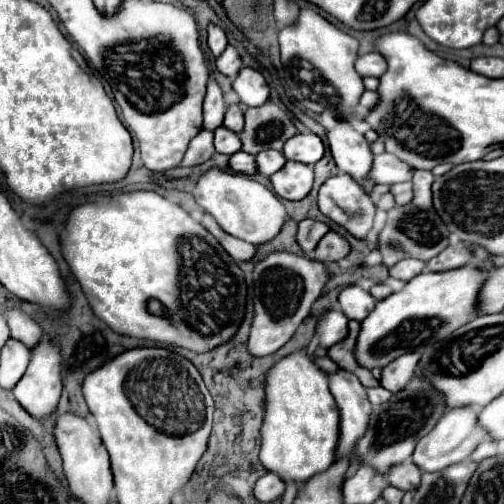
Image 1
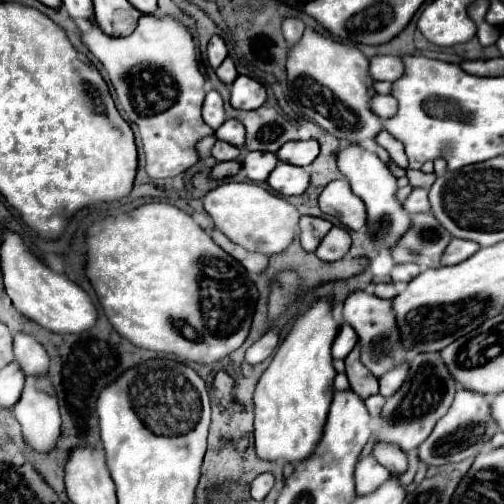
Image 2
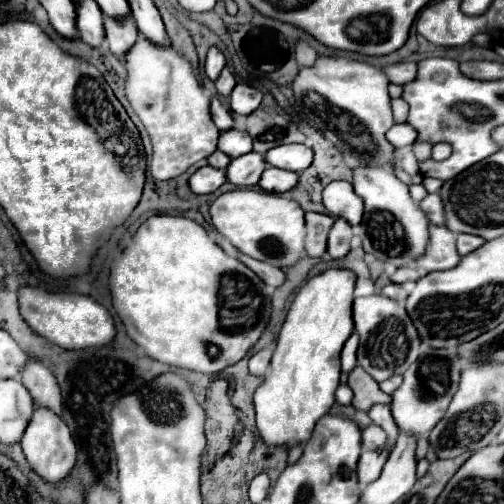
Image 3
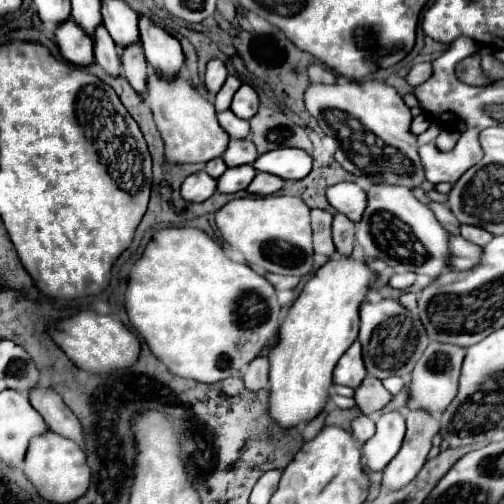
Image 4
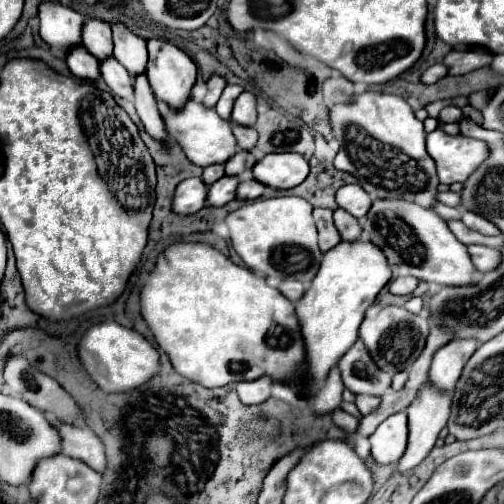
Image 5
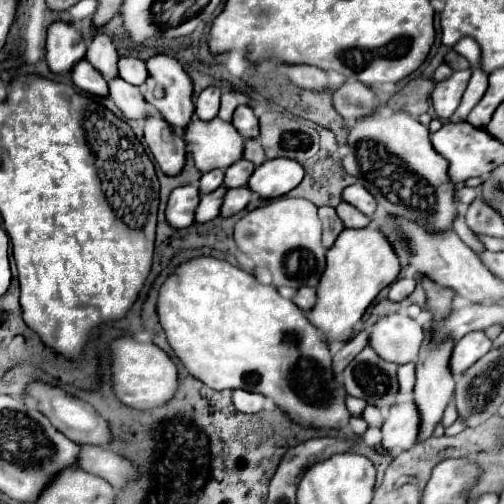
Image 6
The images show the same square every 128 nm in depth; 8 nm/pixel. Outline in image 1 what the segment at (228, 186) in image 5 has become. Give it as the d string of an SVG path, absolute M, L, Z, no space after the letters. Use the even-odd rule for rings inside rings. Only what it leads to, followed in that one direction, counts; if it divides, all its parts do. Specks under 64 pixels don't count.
M264 150L264 152L258 152L258 154L256 154L256 170L258 170L258 174L272 176L272 174L278 172L284 164L286 164L286 158L284 158L282 152Z

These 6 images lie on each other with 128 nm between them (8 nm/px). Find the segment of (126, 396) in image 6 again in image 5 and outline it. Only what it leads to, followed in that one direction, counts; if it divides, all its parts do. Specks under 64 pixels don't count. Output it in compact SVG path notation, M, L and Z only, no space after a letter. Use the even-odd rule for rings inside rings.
M102 322L92 326L84 334L78 354L90 378L104 392L130 392L132 388L140 388L140 384L152 380L152 376L156 376L156 372L160 370L158 350L136 330L124 328L116 322Z

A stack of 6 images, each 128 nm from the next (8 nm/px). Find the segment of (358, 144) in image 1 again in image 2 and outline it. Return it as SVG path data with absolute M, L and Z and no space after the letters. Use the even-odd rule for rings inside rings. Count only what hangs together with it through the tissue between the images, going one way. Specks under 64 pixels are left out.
M354 144L338 152L338 168L348 178L352 192L360 196L362 202L366 204L366 212L368 212L366 234L372 240L376 240L382 248L392 250L392 244L396 244L396 240L400 240L400 236L408 232L408 224L412 220L412 216L404 212L404 206L396 196L396 190L398 190L396 178L392 178L392 174L388 172L388 166L374 152L366 150L364 146L354 146Z

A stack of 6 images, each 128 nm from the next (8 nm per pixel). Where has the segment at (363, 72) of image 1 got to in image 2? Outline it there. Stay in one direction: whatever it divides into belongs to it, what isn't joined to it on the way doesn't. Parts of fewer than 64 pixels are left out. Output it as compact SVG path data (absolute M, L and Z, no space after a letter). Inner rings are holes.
M374 56L370 60L370 74L374 80L388 80L394 82L404 74L402 58L398 56Z

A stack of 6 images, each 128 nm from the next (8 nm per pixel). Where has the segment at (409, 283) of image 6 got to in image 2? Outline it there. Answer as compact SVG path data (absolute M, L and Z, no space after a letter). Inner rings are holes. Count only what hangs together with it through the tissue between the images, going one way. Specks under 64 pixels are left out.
M400 264L400 266L394 266L394 270L392 270L392 280L394 280L394 282L410 282L410 280L416 278L420 272L422 272L422 268L416 266L416 264Z

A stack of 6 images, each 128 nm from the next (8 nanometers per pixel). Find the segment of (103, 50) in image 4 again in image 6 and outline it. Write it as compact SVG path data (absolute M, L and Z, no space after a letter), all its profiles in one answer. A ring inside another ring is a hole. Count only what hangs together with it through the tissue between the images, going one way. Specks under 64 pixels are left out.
M122 78L108 82L108 86L110 98L122 110L126 120L146 120L148 116L152 116L152 108L146 104L142 92L136 86L126 84Z

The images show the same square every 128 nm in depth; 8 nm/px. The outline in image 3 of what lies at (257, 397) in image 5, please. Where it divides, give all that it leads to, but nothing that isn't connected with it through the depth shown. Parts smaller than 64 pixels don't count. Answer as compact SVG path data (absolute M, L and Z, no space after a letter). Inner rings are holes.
M266 350L254 354L254 356L250 358L250 372L252 372L254 376L266 376L266 370L268 370L268 366L270 366L270 356L272 356L272 354L266 352Z

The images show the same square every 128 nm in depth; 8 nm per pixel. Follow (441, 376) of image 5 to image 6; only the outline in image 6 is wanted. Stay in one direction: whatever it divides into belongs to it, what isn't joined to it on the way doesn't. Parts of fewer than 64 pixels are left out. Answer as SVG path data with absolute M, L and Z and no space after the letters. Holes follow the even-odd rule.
M470 332L464 338L460 338L456 342L454 352L452 352L452 358L450 358L452 374L458 376L458 374L466 372L490 348L492 348L492 340L488 340L488 336L484 332Z

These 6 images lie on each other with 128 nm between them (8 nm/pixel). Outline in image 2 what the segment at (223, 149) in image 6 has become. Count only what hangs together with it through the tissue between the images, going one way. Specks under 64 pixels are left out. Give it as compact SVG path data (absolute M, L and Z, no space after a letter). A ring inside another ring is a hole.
M142 14L136 30L124 38L102 34L98 24L82 28L82 40L88 50L104 64L118 100L130 120L136 122L144 152L146 172L150 178L174 178L192 168L200 156L196 144L212 136L214 130L202 120L202 102L206 96L204 76L198 70L194 42L190 32L170 16ZM150 74L150 76L148 76ZM158 80L158 82L156 82ZM166 80L168 82L162 82ZM136 108L166 108L156 114L138 114Z

